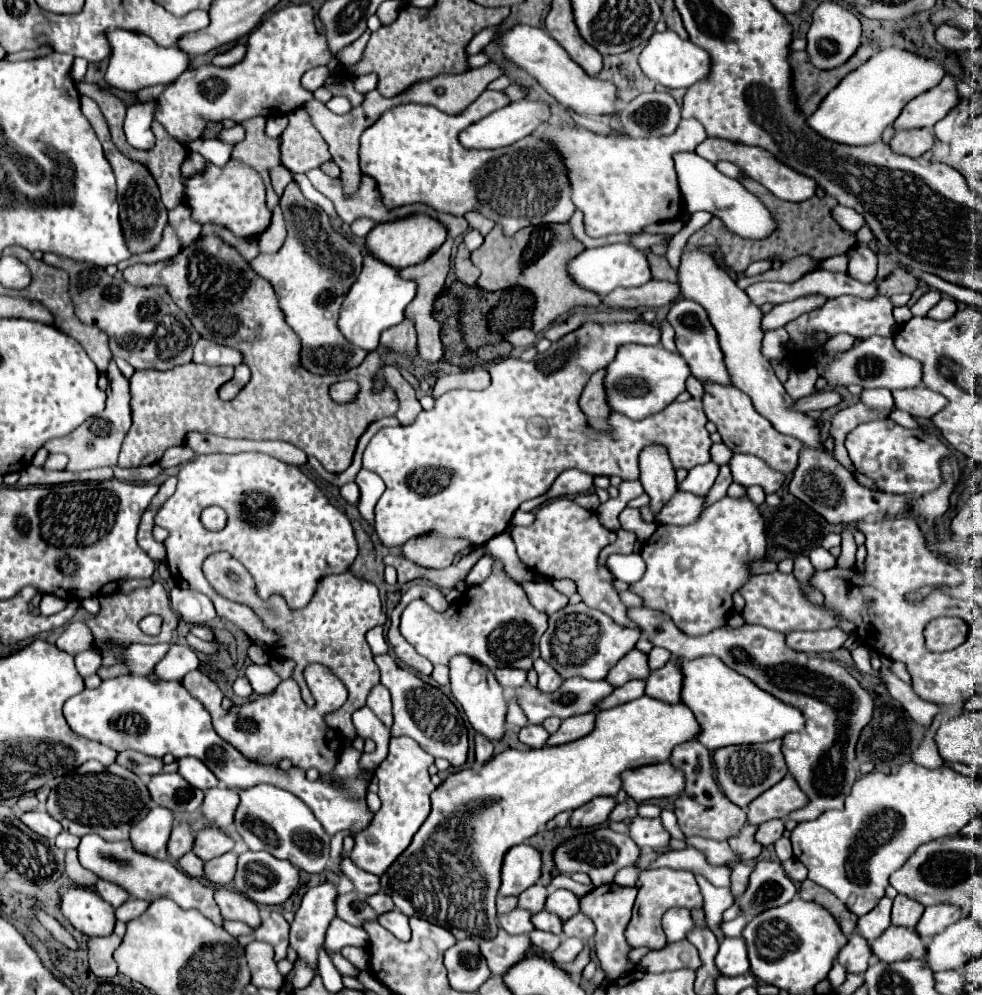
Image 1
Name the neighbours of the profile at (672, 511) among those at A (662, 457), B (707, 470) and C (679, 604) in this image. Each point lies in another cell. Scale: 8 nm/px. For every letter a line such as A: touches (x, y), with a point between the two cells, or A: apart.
A: touches (666, 501)
B: touches (691, 493)
C: touches (683, 524)

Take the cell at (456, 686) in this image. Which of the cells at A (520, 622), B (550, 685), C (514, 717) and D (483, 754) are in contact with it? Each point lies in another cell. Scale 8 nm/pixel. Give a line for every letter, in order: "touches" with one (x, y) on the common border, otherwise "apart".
A: touches (471, 659)
B: apart
C: touches (506, 713)
D: touches (485, 736)

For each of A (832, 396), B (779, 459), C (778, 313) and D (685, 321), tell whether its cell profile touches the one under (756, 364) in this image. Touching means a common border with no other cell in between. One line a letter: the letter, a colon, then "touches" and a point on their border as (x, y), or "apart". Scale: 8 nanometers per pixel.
A: touches (794, 409)
B: touches (764, 417)
C: touches (760, 324)
D: touches (715, 331)

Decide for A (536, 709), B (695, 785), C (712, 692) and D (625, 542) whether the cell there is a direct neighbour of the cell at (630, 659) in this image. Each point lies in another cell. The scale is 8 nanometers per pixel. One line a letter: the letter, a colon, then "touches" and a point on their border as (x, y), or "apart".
A: touches (610, 683)
B: apart
C: apart
D: apart

